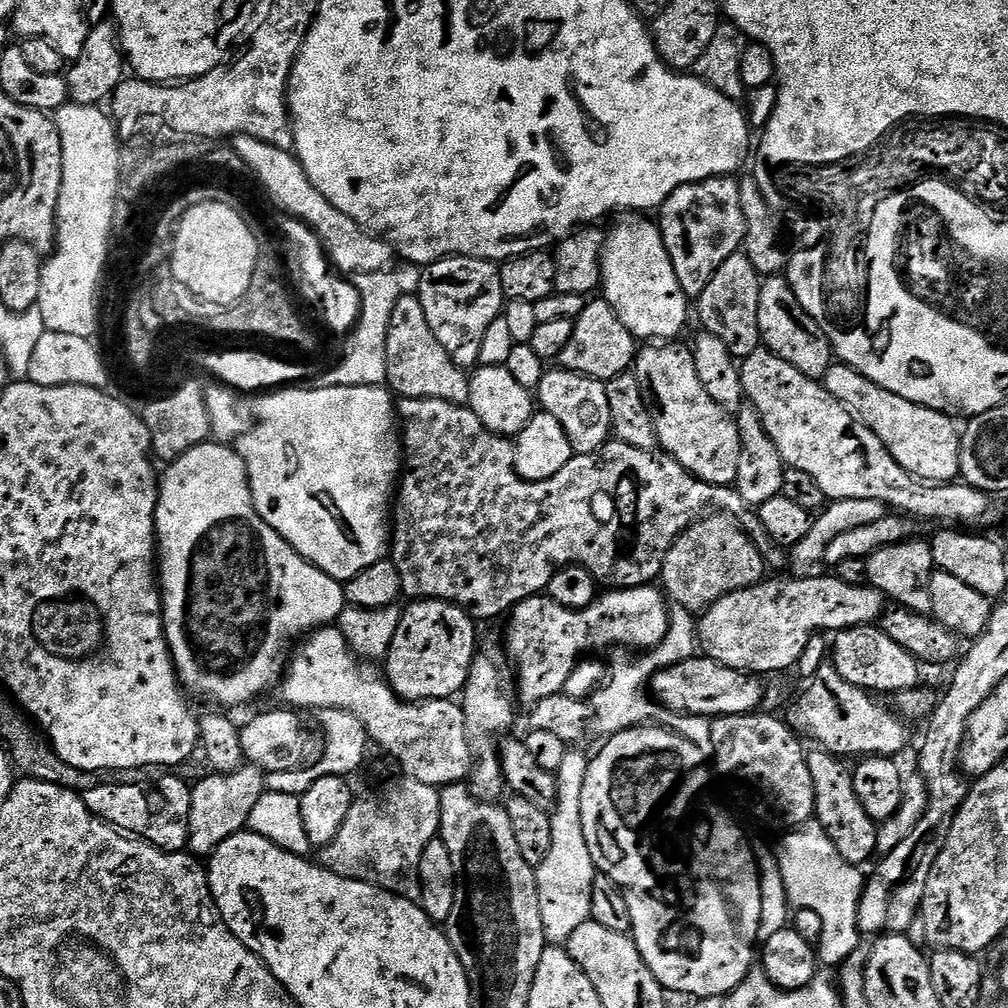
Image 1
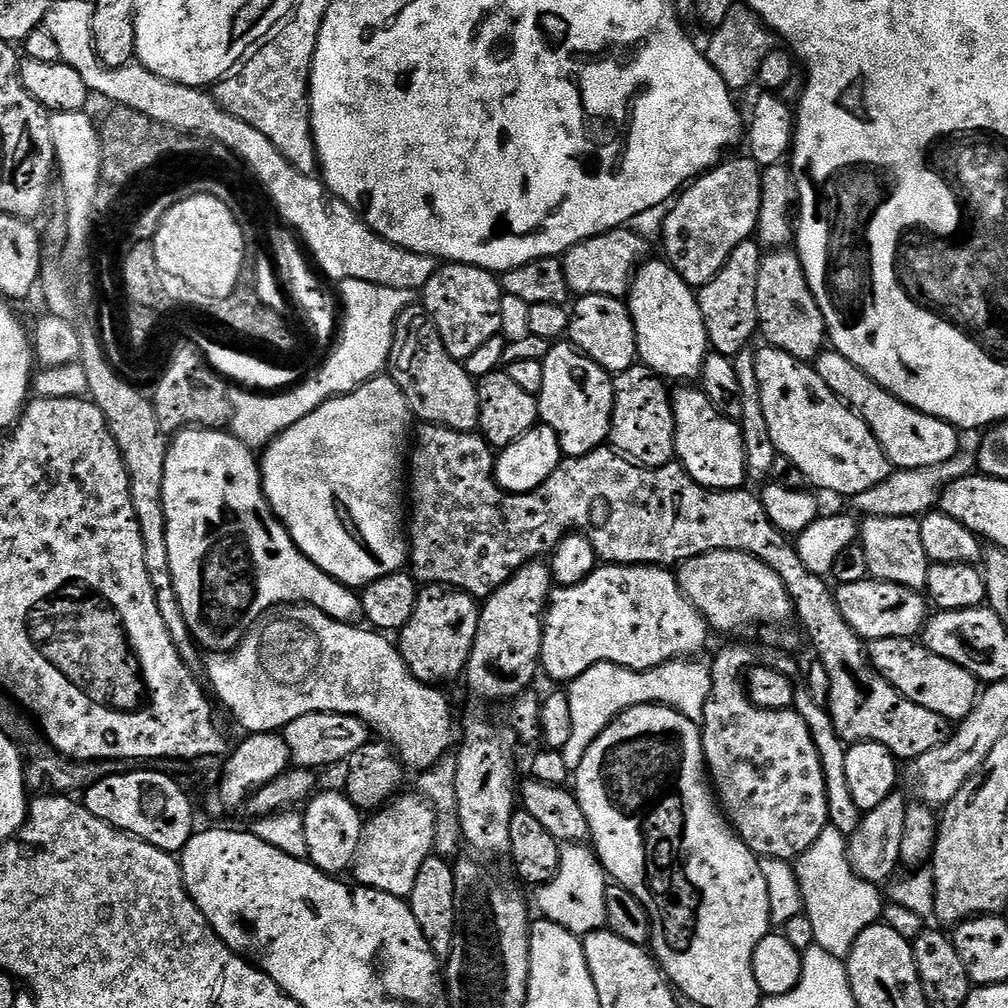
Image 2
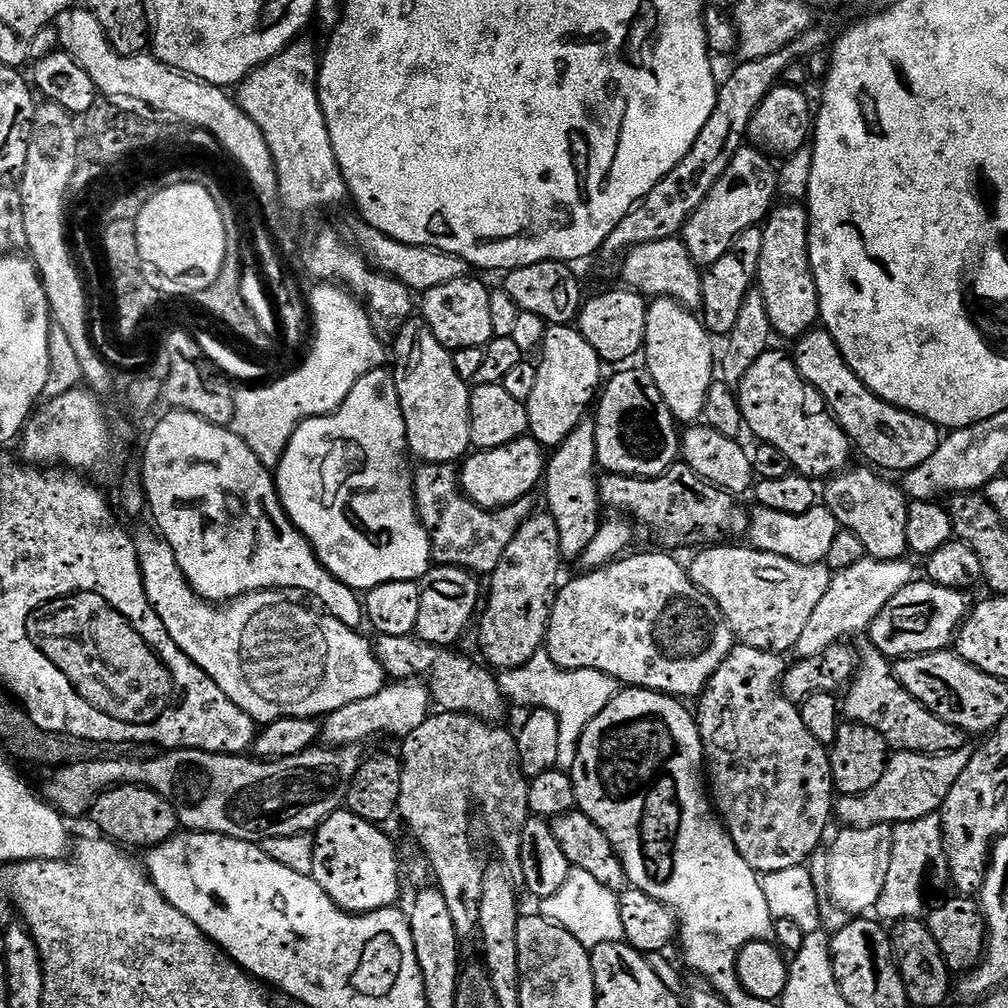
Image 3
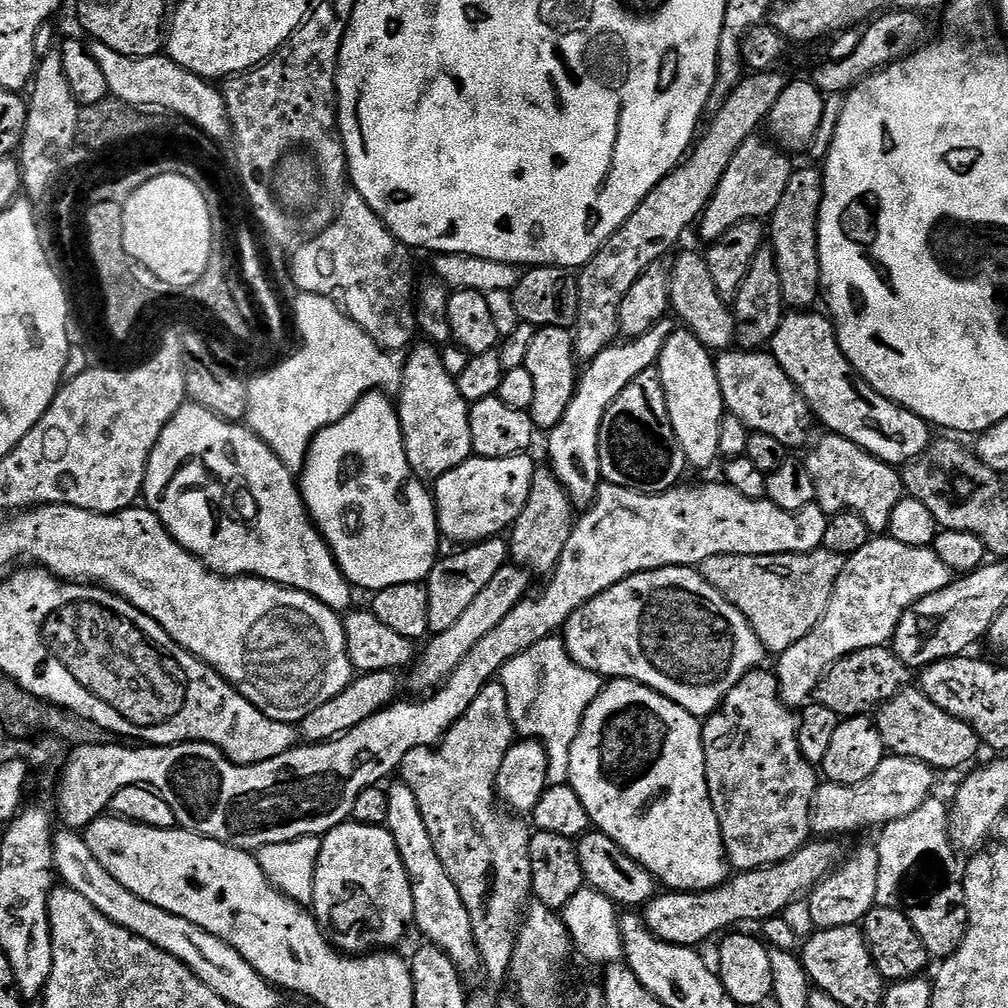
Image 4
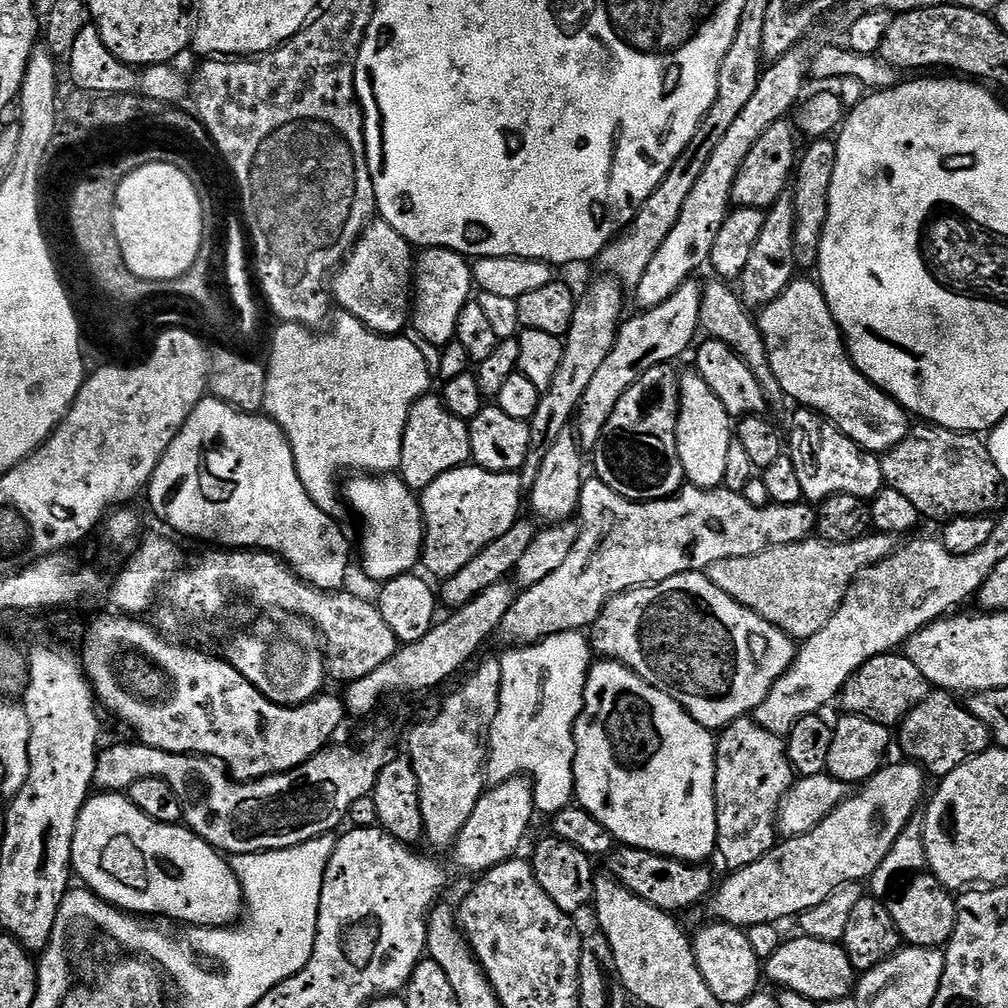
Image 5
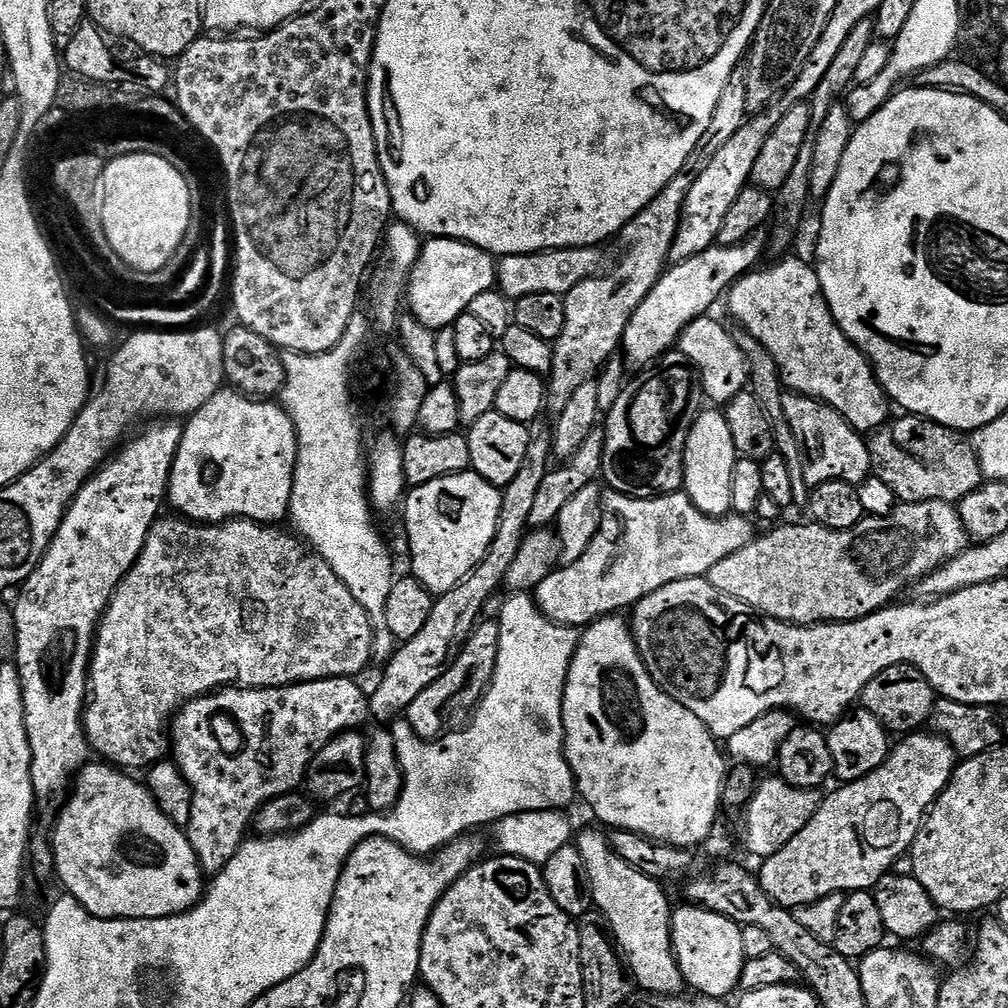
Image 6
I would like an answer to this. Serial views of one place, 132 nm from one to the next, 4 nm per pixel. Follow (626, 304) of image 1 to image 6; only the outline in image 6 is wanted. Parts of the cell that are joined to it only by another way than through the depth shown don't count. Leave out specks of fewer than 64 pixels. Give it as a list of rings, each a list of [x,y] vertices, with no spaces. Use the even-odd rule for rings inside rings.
[[[723,411],[704,412],[693,419],[684,443],[683,491],[707,516],[726,516],[732,512],[730,486],[734,478],[734,466],[738,459],[734,438],[730,438],[730,426]]]

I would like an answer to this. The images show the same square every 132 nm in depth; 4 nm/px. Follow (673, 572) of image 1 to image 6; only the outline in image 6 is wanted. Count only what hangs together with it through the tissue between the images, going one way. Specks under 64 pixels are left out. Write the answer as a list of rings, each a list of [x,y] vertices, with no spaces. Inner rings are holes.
[[[927,500],[926,502],[914,502],[913,504],[897,503],[896,509],[885,516],[869,516],[865,515],[862,522],[858,522],[858,526],[854,526],[850,530],[842,530],[835,532],[829,528],[823,528],[818,523],[807,522],[808,524],[788,524],[785,528],[776,528],[773,532],[768,532],[765,536],[757,535],[746,546],[742,546],[740,550],[734,550],[734,554],[726,554],[726,558],[722,558],[720,562],[710,566],[707,579],[710,586],[714,586],[714,590],[718,590],[722,594],[726,594],[730,598],[738,598],[738,602],[742,602],[746,606],[750,606],[753,612],[761,617],[769,620],[783,620],[786,624],[823,624],[825,622],[839,622],[842,620],[861,620],[864,616],[877,612],[880,608],[887,608],[897,599],[896,596],[911,580],[916,582],[923,581],[925,576],[929,576],[935,568],[941,568],[948,560],[963,552],[969,547],[970,541],[966,530],[960,521],[960,514],[955,503],[946,500]]]

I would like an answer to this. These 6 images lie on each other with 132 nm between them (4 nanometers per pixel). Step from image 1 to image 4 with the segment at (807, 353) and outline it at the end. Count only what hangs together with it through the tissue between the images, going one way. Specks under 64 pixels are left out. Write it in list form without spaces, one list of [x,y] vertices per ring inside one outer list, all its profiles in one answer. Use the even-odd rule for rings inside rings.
[[[797,167],[790,182],[786,182],[786,194],[770,217],[770,247],[778,262],[782,278],[784,303],[792,310],[808,310],[822,296],[820,287],[820,203],[824,197],[824,173],[819,167]]]

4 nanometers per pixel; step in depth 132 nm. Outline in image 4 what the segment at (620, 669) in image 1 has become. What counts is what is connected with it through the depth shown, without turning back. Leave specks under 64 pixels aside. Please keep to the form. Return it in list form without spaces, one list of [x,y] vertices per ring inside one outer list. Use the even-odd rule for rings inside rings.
[[[559,635],[547,636],[542,642],[538,642],[534,646],[530,646],[530,650],[526,650],[522,654],[518,654],[510,662],[506,662],[506,666],[501,670],[498,682],[506,690],[506,702],[508,703],[508,709],[510,710],[510,718],[512,719],[512,725],[515,726],[517,733],[521,737],[530,740],[539,740],[543,744],[545,750],[548,752],[548,783],[549,784],[567,784],[568,775],[570,774],[570,746],[574,742],[574,738],[578,734],[580,729],[580,723],[582,718],[586,714],[586,710],[590,706],[590,702],[594,702],[594,698],[598,698],[600,689],[602,687],[602,678],[598,674],[594,674],[590,670],[586,670],[582,666],[578,666],[578,662],[574,662],[570,658],[570,654],[566,650],[563,639]]]

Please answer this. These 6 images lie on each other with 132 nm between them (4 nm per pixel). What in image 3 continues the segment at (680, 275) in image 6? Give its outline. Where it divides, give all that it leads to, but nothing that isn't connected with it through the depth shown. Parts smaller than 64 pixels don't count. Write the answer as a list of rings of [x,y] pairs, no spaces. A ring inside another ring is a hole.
[[[592,422],[580,424],[572,431],[570,438],[562,442],[551,453],[546,464],[546,485],[548,484],[548,505],[546,511],[558,526],[560,549],[565,561],[579,561],[594,542],[602,523],[600,489],[598,487],[598,465],[596,463],[596,425]]]

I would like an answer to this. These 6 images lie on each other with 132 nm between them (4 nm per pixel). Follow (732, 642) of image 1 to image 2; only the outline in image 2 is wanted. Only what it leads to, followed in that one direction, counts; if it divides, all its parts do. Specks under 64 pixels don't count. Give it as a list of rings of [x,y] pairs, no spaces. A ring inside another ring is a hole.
[[[869,578],[862,582],[853,582],[850,586],[839,586],[835,589],[834,595],[838,610],[842,610],[842,618],[846,618],[846,622],[850,622],[850,626],[865,642],[878,638],[919,637],[924,627],[924,621],[930,615],[929,601],[921,593],[915,592],[912,588],[903,588],[900,584],[887,584],[881,580]]]

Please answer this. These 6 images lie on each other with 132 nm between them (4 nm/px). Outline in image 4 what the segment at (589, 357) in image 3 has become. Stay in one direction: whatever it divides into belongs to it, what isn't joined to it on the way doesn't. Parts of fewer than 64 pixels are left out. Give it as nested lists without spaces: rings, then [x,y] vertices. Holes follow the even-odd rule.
[[[567,328],[536,329],[534,342],[530,342],[530,350],[526,353],[523,368],[530,370],[530,378],[534,378],[534,402],[530,409],[532,422],[537,429],[551,430],[558,426],[558,422],[562,422],[562,414],[566,414],[566,406],[570,406],[576,393],[578,361],[574,352],[572,332]]]

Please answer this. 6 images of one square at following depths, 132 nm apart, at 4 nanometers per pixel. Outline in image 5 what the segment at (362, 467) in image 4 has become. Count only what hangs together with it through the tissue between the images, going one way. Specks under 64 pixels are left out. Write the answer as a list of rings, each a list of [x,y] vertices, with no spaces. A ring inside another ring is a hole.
[[[356,474],[348,485],[343,485],[342,496],[348,499],[354,515],[360,519],[360,556],[364,559],[364,572],[375,582],[393,580],[396,576],[411,573],[422,560],[422,517],[420,501],[413,489],[404,485],[396,474]]]

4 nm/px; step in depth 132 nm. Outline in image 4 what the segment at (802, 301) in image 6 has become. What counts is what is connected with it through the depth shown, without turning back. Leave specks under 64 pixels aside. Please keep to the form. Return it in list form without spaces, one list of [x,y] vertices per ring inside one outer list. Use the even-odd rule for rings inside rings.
[[[792,310],[785,315],[783,322],[778,326],[770,345],[770,354],[786,370],[790,382],[802,394],[808,407],[812,409],[812,415],[817,421],[825,424],[829,433],[846,438],[854,442],[862,450],[866,450],[871,456],[877,456],[893,466],[903,466],[914,457],[920,456],[928,448],[930,443],[930,425],[928,421],[916,416],[910,410],[906,410],[893,400],[887,400],[882,394],[878,394],[872,387],[860,377],[854,370],[854,366],[846,358],[846,354],[840,348],[836,337],[836,325],[827,315],[819,316],[816,310]]]

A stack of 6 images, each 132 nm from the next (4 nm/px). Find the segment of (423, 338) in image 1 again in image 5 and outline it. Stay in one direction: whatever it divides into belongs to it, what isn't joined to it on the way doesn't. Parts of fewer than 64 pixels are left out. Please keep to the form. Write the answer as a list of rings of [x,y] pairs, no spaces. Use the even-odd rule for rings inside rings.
[[[429,394],[416,400],[406,418],[402,438],[402,458],[398,475],[404,485],[413,490],[423,490],[442,474],[455,468],[463,468],[472,460],[470,450],[469,421],[450,414],[439,395]]]

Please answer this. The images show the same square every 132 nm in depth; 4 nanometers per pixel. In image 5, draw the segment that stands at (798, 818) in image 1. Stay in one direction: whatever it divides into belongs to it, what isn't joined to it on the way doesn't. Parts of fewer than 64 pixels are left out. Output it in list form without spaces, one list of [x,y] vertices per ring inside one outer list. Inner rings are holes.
[[[755,719],[735,720],[716,736],[716,852],[729,864],[729,869],[750,866],[776,847],[780,804],[793,783],[794,769],[788,757],[787,743],[757,724]]]

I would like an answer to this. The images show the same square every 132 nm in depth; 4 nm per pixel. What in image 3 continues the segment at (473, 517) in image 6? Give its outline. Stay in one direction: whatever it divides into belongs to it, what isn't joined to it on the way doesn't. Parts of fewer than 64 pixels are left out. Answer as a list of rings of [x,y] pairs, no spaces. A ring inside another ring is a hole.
[[[525,434],[506,446],[473,451],[463,461],[459,474],[464,495],[472,499],[474,503],[493,510],[504,508],[508,504],[525,499],[529,495],[528,491],[539,480],[541,483],[545,479],[546,452],[537,440]]]

